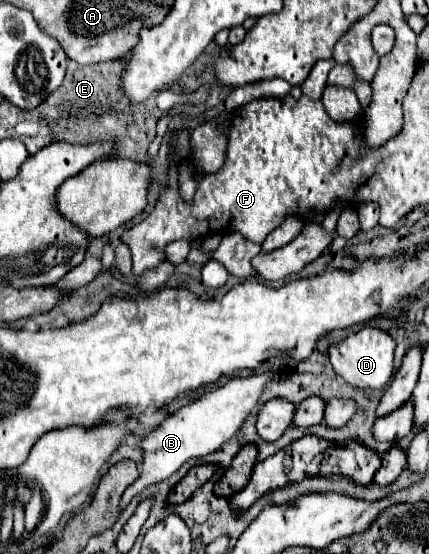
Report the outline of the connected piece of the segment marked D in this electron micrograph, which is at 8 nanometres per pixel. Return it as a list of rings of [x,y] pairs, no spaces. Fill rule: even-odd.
[[[365,327],[343,339],[339,345],[329,347],[329,359],[335,373],[357,389],[385,387],[393,373],[393,353],[395,353],[395,339],[377,327]]]

